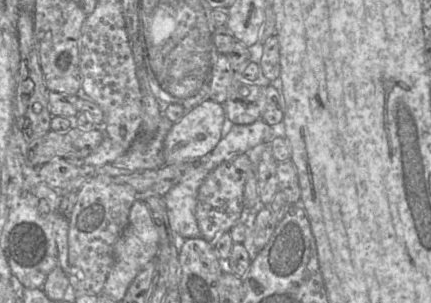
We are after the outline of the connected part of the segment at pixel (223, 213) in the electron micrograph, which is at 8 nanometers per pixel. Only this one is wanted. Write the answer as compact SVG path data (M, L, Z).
M249 154L236 155L212 170L199 187L195 216L201 237L210 244L219 235L229 233L235 224L243 220L247 210L243 203L244 187L254 171L255 167Z

